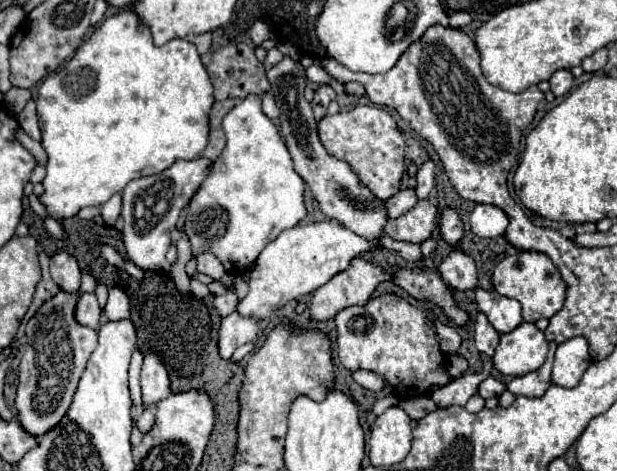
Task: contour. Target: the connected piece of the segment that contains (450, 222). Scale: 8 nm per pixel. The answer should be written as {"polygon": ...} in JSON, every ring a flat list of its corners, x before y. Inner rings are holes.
{"polygon":[[444,209,442,213,442,225,440,225,440,237,454,245,464,235,462,221,458,219,458,213,454,209]]}

